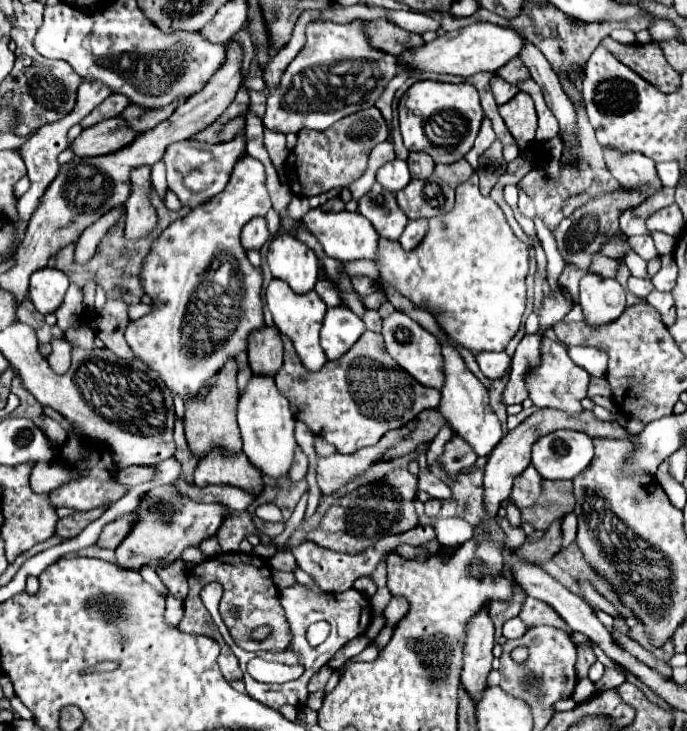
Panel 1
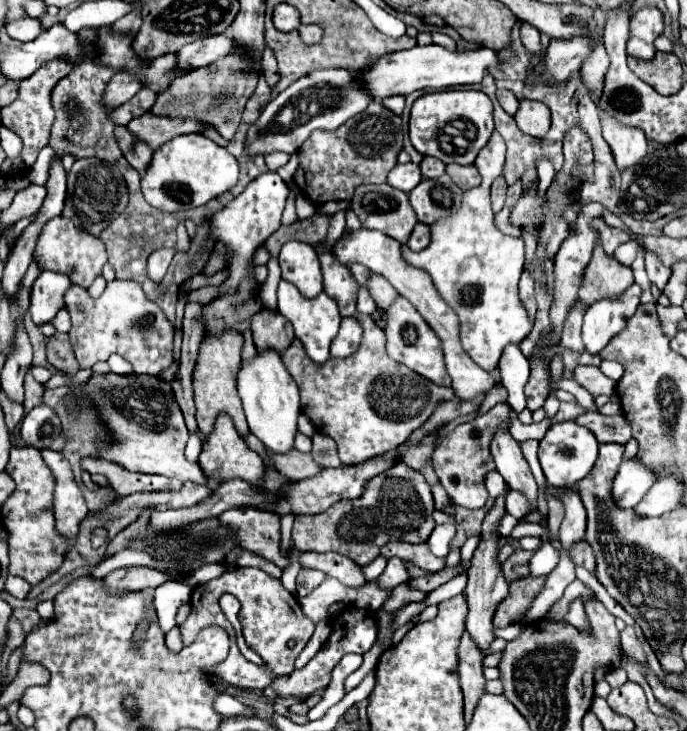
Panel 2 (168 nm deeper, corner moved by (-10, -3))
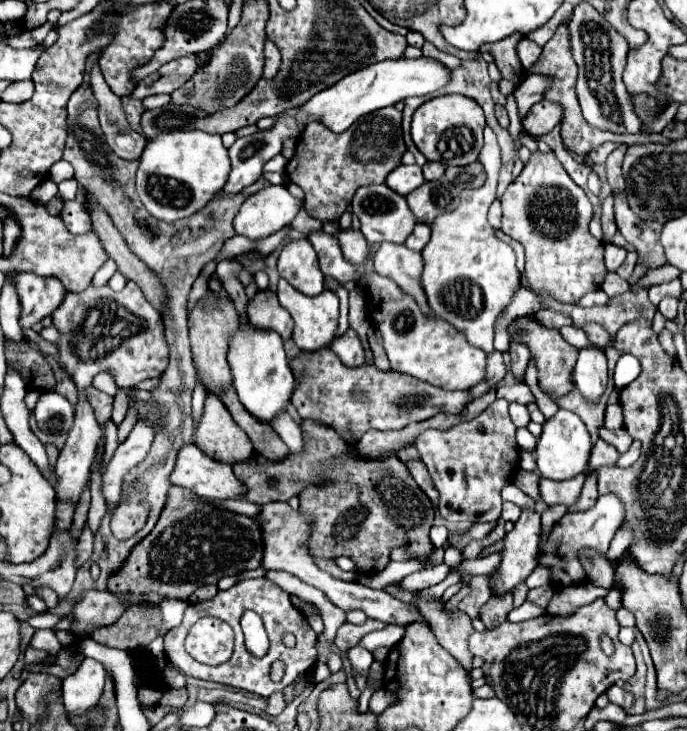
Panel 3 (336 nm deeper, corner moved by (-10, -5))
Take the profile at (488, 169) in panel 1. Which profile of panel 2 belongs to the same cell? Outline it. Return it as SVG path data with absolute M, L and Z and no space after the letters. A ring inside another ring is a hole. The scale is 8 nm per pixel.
M498 177L494 183L492 183L492 211L498 213L502 207L504 207L504 199L506 199L506 181L504 177Z

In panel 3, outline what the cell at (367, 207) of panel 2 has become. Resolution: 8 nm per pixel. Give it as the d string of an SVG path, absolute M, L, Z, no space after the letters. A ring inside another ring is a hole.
M366 185L360 187L352 199L352 209L354 215L360 219L362 223L362 235L366 237L366 241L372 243L380 243L380 241L392 241L392 243L404 243L406 237L412 233L414 225L416 225L416 217L412 215L406 197L398 195L396 191L392 191L386 185Z

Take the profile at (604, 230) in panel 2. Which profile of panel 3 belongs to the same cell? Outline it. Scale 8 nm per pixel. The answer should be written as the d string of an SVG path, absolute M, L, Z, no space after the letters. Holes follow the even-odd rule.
M608 197L602 205L602 233L604 233L604 243L612 243L612 237L616 235L618 227L614 223L614 209L612 209L612 197Z

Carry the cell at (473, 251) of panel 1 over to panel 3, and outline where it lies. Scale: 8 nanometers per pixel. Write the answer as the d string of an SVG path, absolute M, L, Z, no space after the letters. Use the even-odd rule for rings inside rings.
M490 127L484 131L484 147L478 161L486 169L486 183L480 189L464 189L456 211L444 213L432 223L432 237L422 249L422 287L436 317L452 323L470 345L492 353L496 323L518 287L522 287L522 273L516 269L514 249L494 235L494 229L486 219L488 207L496 199L496 183L502 165L500 145Z

